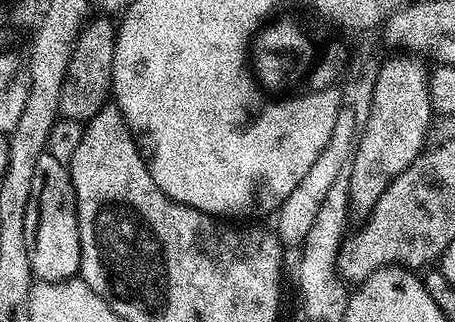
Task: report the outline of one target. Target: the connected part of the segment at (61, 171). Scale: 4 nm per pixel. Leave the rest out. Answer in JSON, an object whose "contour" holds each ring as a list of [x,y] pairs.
{"contour":[[[47,151],[35,162],[31,199],[27,199],[25,234],[27,255],[31,255],[31,271],[37,281],[67,281],[80,274],[81,244],[75,187],[69,166],[59,163],[59,159]]]}

